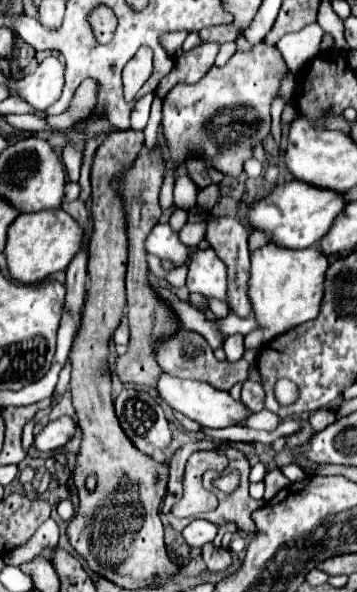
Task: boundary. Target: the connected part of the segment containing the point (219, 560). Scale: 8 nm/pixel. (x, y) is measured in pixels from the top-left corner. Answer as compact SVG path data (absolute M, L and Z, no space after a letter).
M212 543L202 547L202 557L206 561L206 567L210 573L220 573L224 569L228 569L232 565L232 555L222 547L222 549L214 549Z

